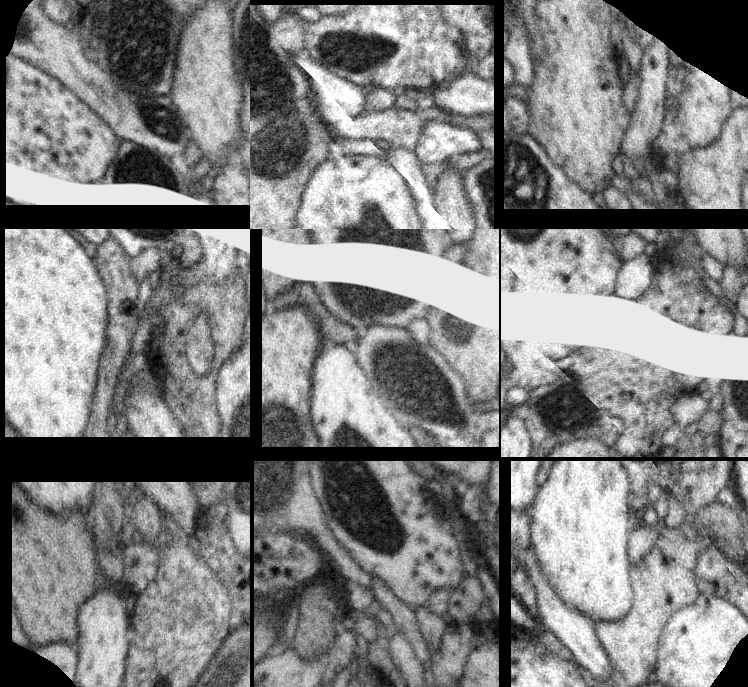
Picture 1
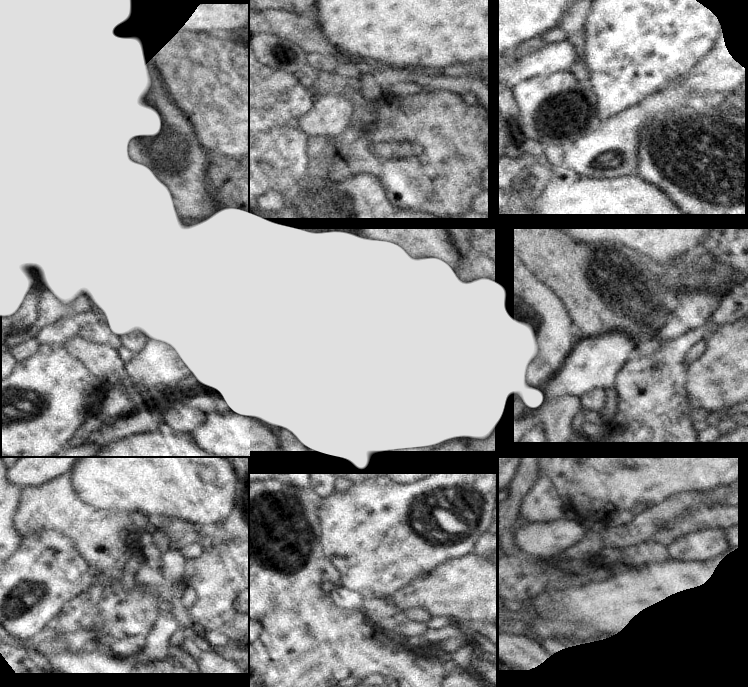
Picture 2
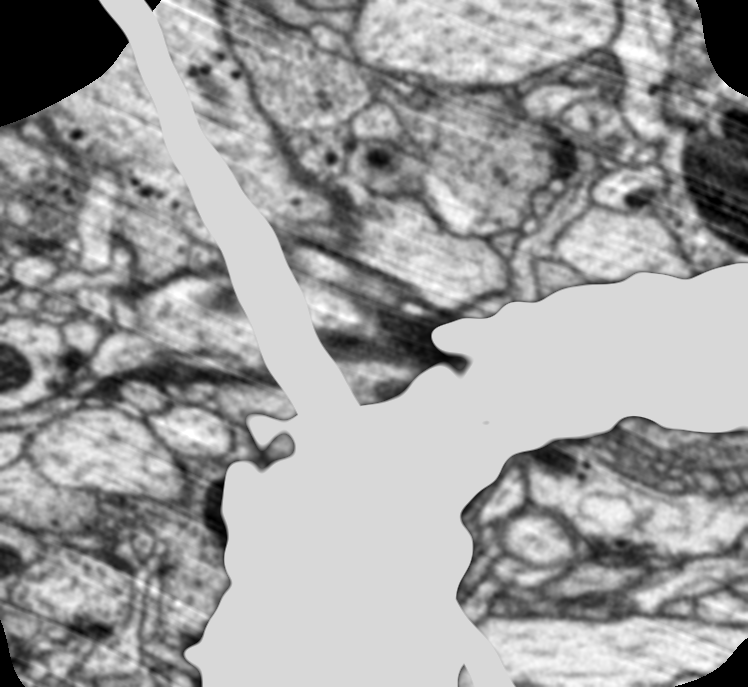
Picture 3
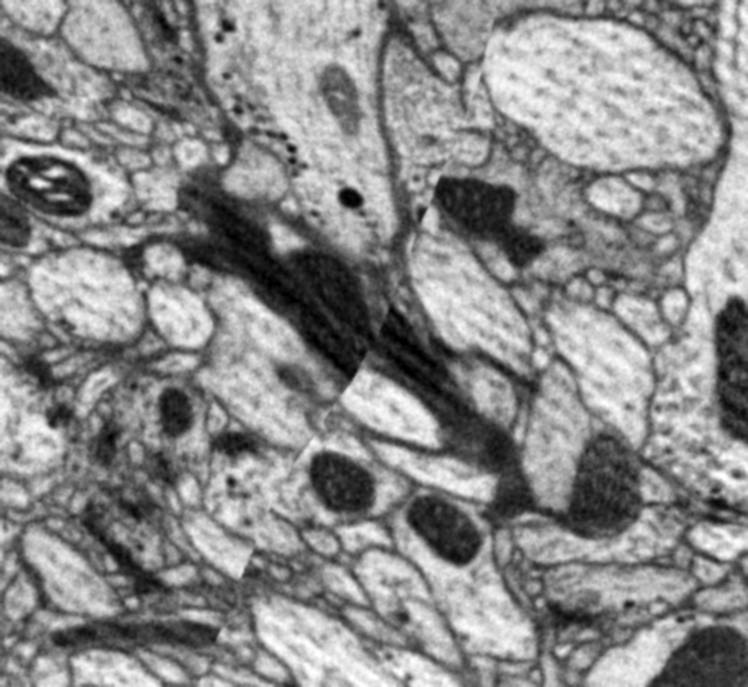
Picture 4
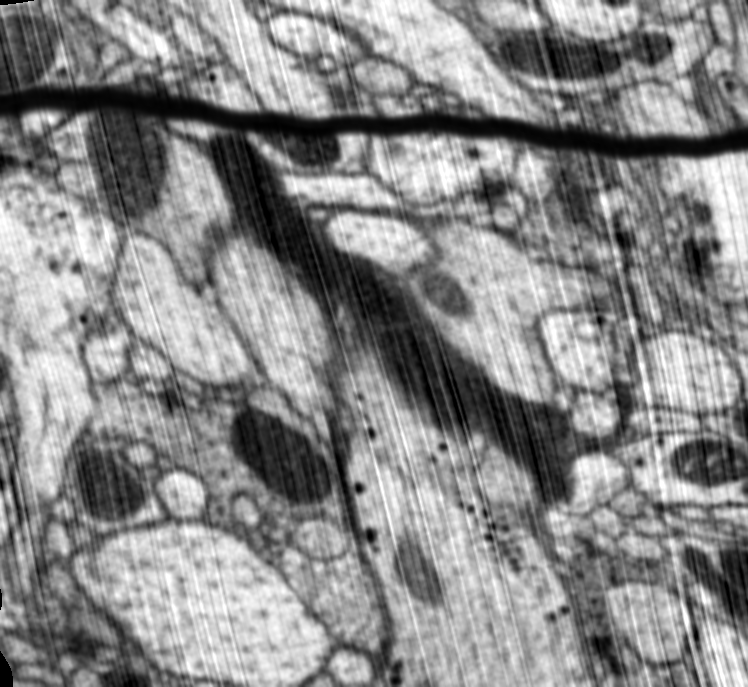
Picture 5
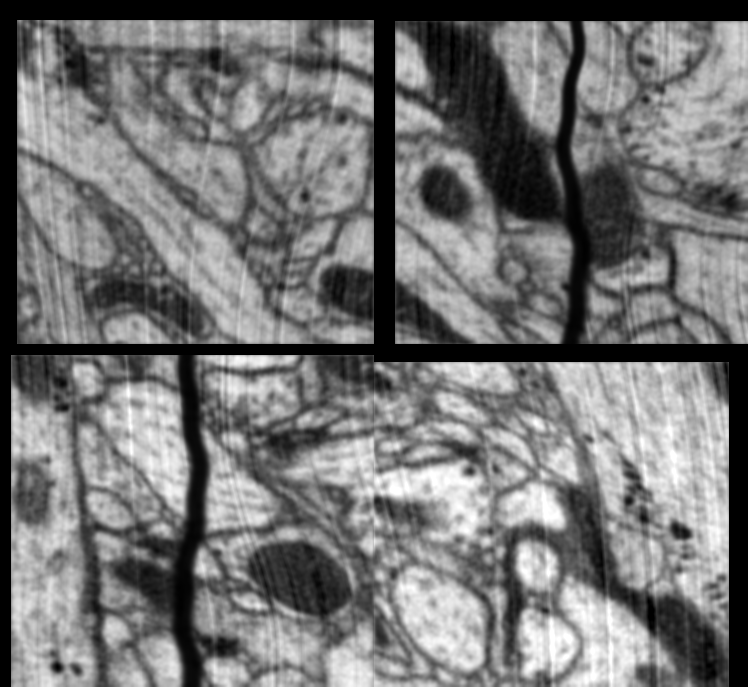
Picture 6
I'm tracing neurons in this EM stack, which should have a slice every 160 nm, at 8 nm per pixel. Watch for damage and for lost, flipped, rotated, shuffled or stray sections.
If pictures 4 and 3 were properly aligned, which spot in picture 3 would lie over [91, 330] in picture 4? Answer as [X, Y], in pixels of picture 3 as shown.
[105, 474]

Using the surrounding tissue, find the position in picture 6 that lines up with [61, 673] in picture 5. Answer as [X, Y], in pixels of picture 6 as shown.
[329, 414]

